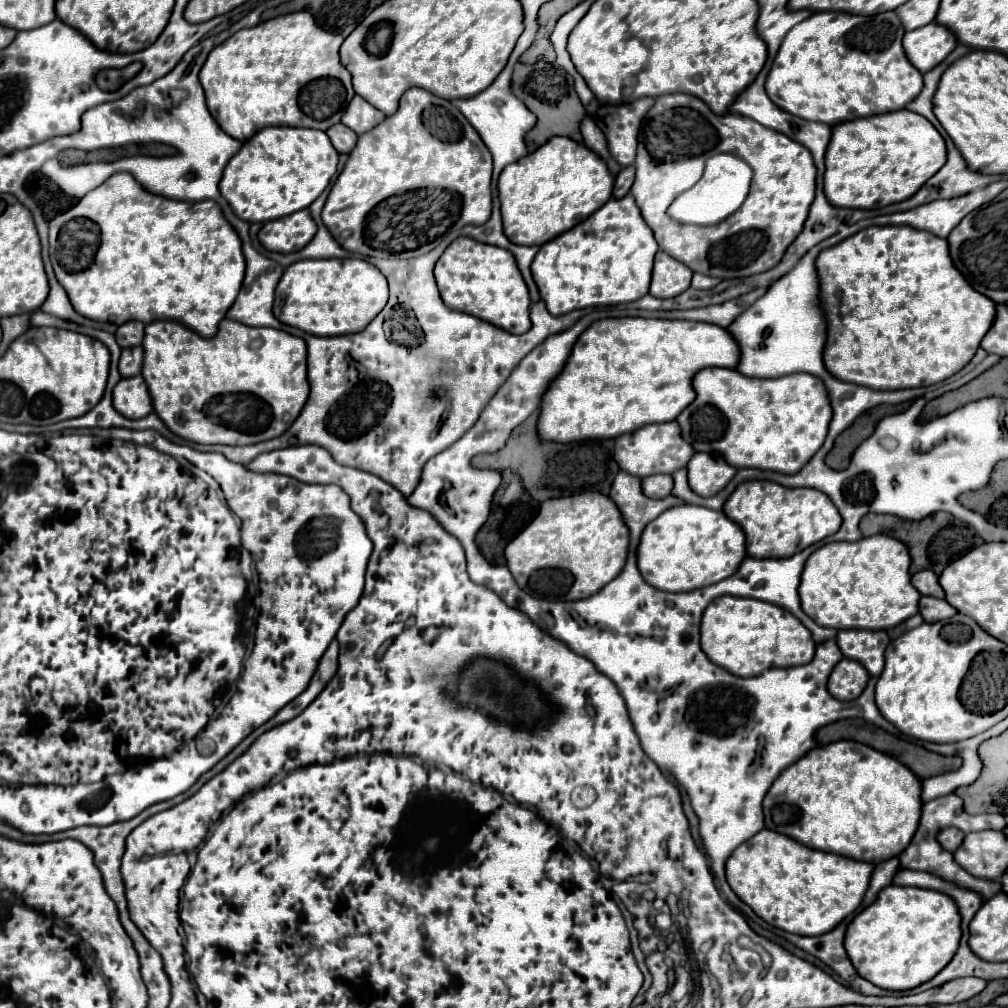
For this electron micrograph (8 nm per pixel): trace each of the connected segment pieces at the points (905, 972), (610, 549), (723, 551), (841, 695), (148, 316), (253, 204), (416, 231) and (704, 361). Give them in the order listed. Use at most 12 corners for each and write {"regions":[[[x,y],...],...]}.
{"regions":[[[886,886],[846,930],[856,972],[910,990],[956,956],[944,892]],[[600,492],[542,502],[506,546],[518,586],[582,600],[614,580],[630,530]],[[682,504],[646,526],[638,568],[658,590],[732,576],[746,558],[724,512]],[[842,658],[828,680],[838,700],[858,698],[868,670]],[[122,172],[50,226],[102,230],[54,266],[78,314],[218,332],[244,280],[214,200]],[[266,126],[224,168],[246,222],[308,208],[336,174],[322,130]],[[410,88],[322,210],[348,252],[414,250],[490,218],[480,134],[432,136]],[[604,318],[574,344],[538,434],[570,444],[676,420],[726,328]]]}

